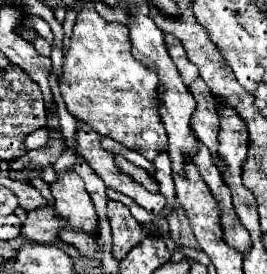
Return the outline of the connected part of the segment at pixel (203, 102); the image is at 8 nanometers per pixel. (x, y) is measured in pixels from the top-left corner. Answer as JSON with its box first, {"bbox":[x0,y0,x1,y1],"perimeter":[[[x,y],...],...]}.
{"bbox":[189,79,225,175],"perimeter":[[[197,79],[189,85],[189,91],[193,93],[195,101],[197,101],[197,109],[193,113],[193,131],[197,135],[197,139],[211,151],[213,161],[217,165],[217,169],[221,171],[221,175],[225,173],[225,163],[223,159],[217,155],[217,129],[219,129],[219,115],[217,115],[217,101],[213,97],[213,93],[209,91],[209,87],[205,85],[203,79]]]}

